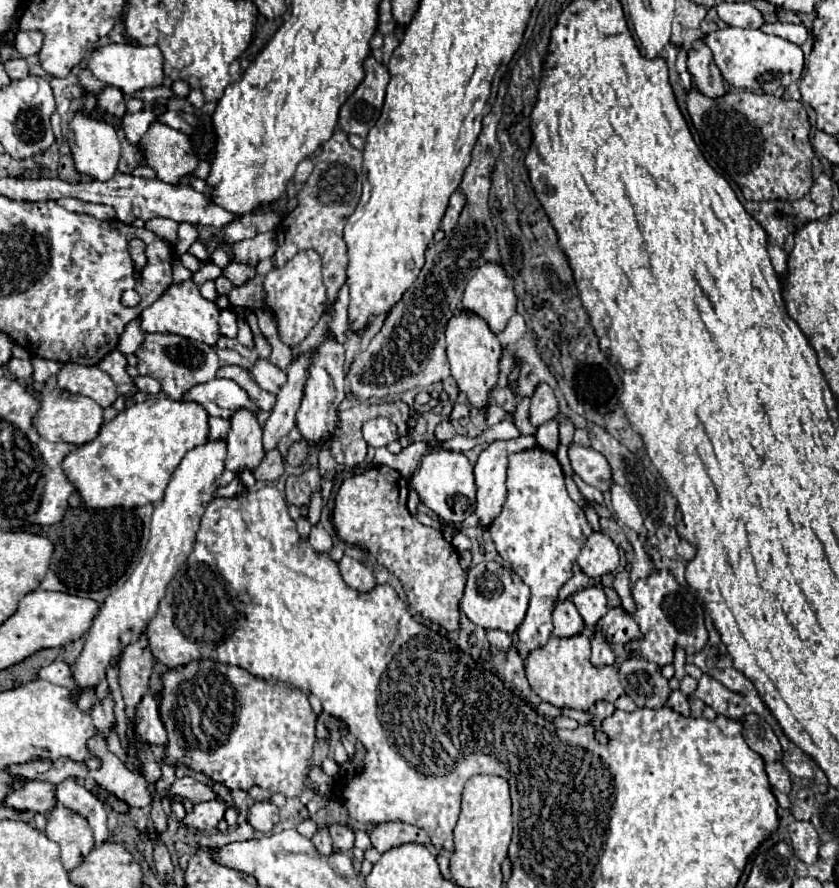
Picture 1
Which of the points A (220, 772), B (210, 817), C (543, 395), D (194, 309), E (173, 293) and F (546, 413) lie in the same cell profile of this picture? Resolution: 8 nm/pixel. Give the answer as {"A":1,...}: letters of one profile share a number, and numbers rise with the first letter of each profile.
{"A":1,"B":2,"C":3,"D":4,"E":4,"F":3}

